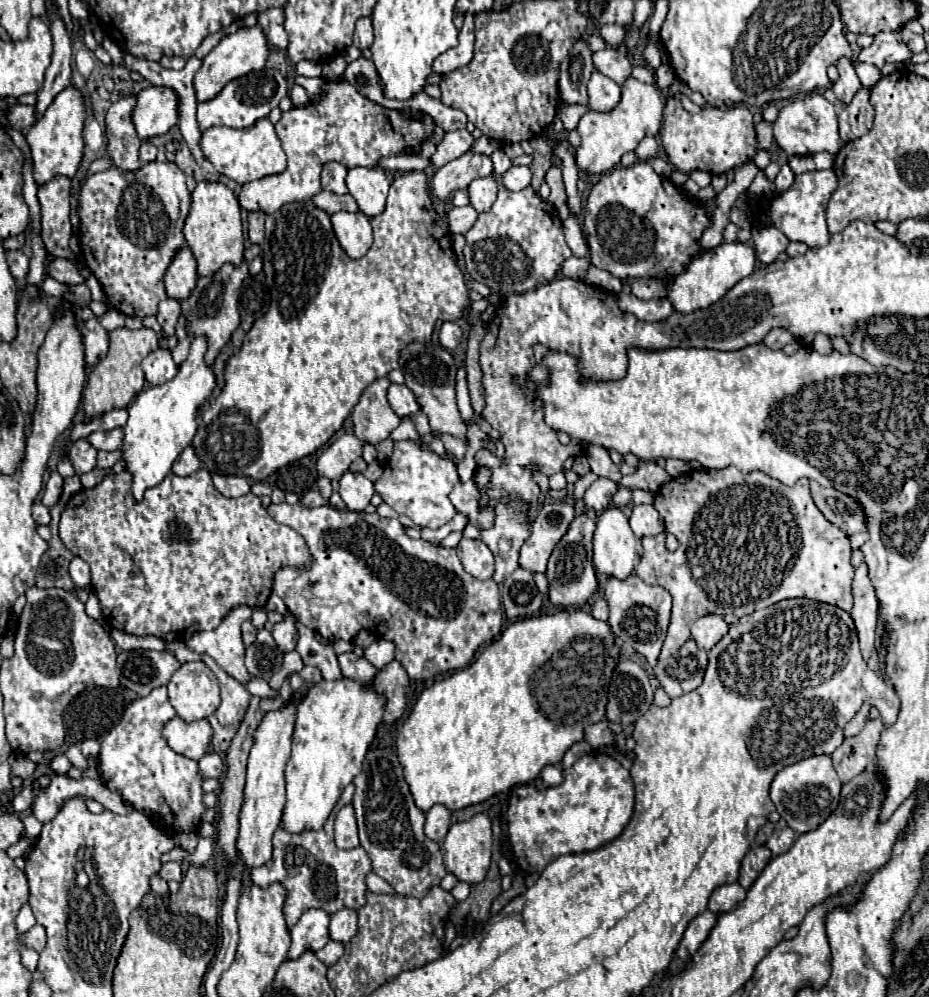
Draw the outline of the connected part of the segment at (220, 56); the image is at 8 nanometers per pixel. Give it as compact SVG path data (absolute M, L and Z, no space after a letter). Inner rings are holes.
M260 25L254 27L242 27L238 29L234 35L224 37L204 59L202 59L202 67L196 73L196 81L194 81L194 89L196 89L196 97L198 101L208 101L212 97L216 97L222 87L232 81L238 79L242 75L248 75L250 71L260 71L266 65L266 59L270 55L270 47L268 47L268 39L262 31Z

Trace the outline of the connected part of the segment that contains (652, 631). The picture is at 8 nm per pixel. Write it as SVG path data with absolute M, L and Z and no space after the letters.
M628 575L626 579L608 577L604 595L610 607L608 623L612 625L616 637L630 649L644 655L650 665L656 665L670 623L670 607L672 607L670 593L664 587L646 585L638 575Z

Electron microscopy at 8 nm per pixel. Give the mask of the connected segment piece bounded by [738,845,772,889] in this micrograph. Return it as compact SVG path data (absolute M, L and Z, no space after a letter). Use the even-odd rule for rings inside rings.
M756 845L752 847L746 857L742 859L742 867L740 867L740 877L738 877L738 883L744 887L744 889L750 889L752 883L758 879L758 875L764 871L764 867L768 865L772 853L766 845Z

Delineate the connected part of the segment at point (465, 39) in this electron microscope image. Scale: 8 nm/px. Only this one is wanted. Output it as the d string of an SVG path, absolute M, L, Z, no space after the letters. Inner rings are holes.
M472 15L464 19L464 27L458 35L460 43L454 49L444 51L442 55L438 55L432 63L432 69L436 73L450 73L456 71L464 65L468 65L468 61L472 59L472 51L474 51L474 23L472 23Z

